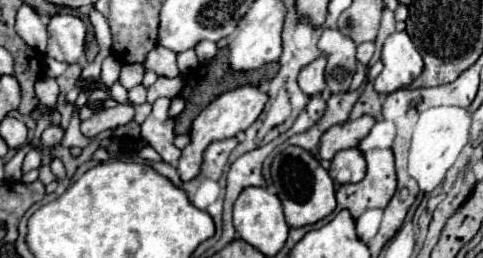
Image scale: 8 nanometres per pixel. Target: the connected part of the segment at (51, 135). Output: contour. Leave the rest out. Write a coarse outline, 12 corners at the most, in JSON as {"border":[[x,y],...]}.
{"border":[[50,124],[42,132],[42,148],[54,150],[64,130]]}

